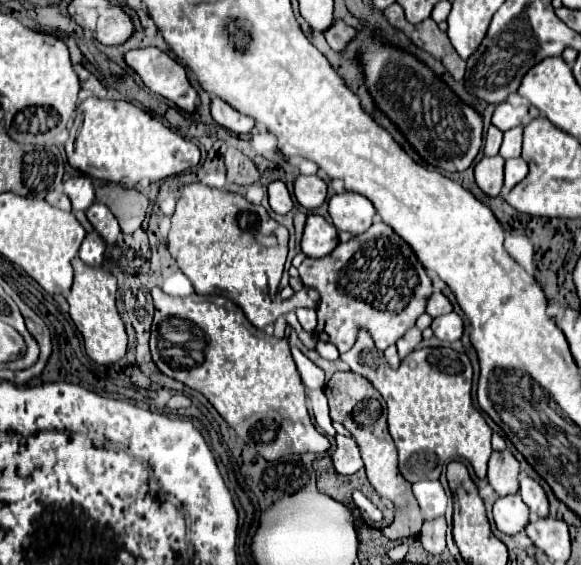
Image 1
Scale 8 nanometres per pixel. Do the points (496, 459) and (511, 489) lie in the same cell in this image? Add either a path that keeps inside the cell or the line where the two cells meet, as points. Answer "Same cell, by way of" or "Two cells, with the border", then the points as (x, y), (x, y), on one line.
Same cell, by way of (494, 478)

